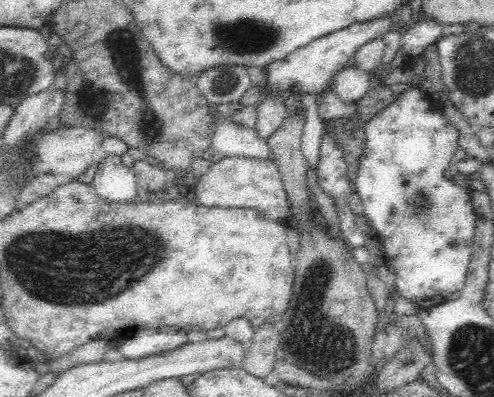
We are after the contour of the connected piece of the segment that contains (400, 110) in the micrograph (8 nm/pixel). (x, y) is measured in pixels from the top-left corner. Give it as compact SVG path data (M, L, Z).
M412 85L410 89L397 96L397 100L391 106L382 109L382 112L370 118L365 123L364 134L366 142L363 143L363 154L359 159L357 177L354 180L356 193L363 204L363 216L368 219L370 226L376 230L375 237L382 245L381 252L385 264L391 266L396 273L395 290L402 301L416 302L420 309L432 308L432 306L443 305L448 301L448 296L462 290L467 276L468 268L473 251L473 242L476 235L476 211L470 202L470 195L461 186L457 185L447 176L451 165L451 159L459 149L459 131L444 116L442 106L436 102L430 102L422 96L422 90L417 85Z

